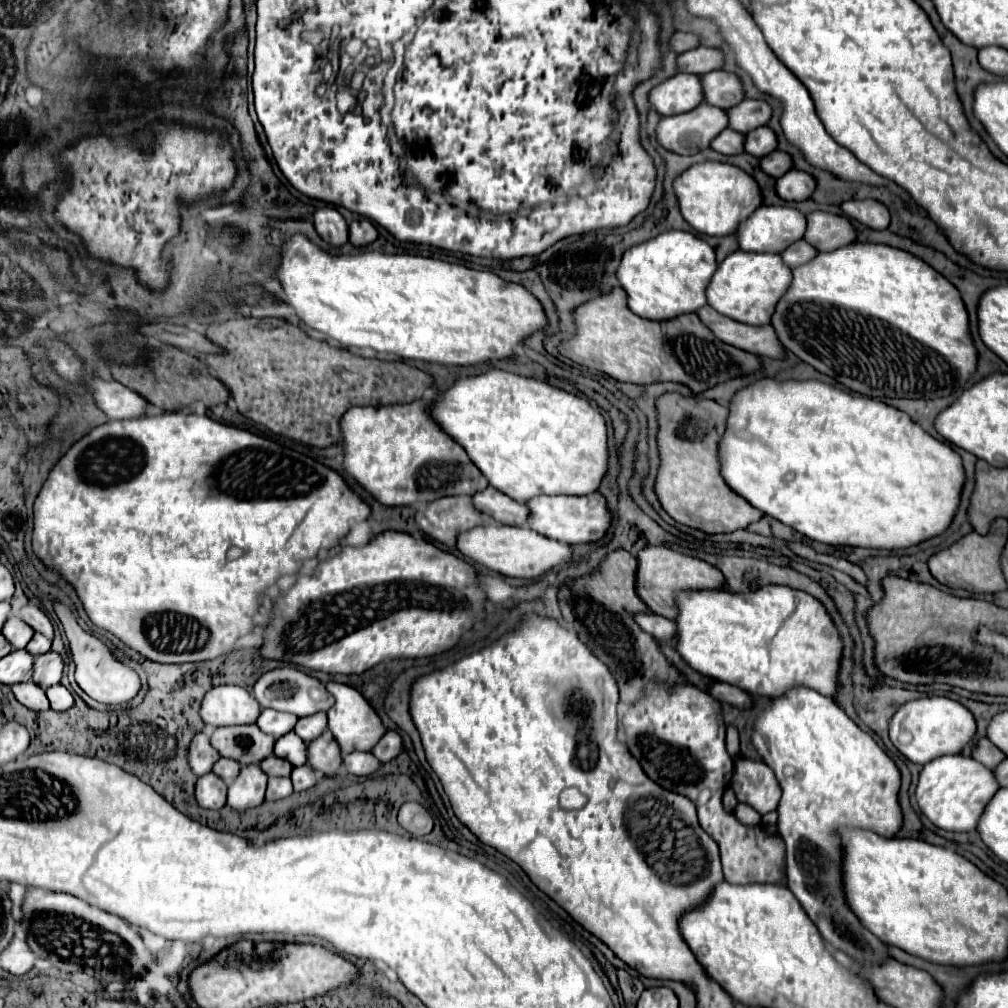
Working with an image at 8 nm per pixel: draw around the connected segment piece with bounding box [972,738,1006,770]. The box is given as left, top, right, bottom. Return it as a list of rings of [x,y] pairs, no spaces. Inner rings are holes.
[[[982,738],[976,744],[976,748],[972,752],[972,758],[976,758],[978,762],[982,762],[986,768],[994,770],[1002,760],[1006,760],[1006,754],[1000,748],[996,748],[988,738]]]

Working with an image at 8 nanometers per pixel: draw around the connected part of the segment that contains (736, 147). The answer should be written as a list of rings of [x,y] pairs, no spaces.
[[[726,128],[722,130],[714,140],[712,140],[712,148],[720,154],[726,154],[726,156],[734,156],[734,154],[742,154],[744,152],[744,134],[740,132],[734,132],[732,128]]]

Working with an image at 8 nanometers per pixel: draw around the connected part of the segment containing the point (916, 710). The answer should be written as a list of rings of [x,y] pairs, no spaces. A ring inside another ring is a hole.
[[[928,696],[920,700],[906,702],[898,708],[890,720],[890,740],[892,744],[912,762],[926,764],[942,754],[960,754],[966,744],[972,742],[976,734],[974,714],[956,700],[944,696]]]

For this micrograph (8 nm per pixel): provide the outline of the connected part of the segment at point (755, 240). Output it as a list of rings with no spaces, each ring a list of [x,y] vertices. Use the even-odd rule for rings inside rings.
[[[760,206],[738,228],[740,250],[780,254],[790,244],[802,240],[806,216],[790,206]]]

